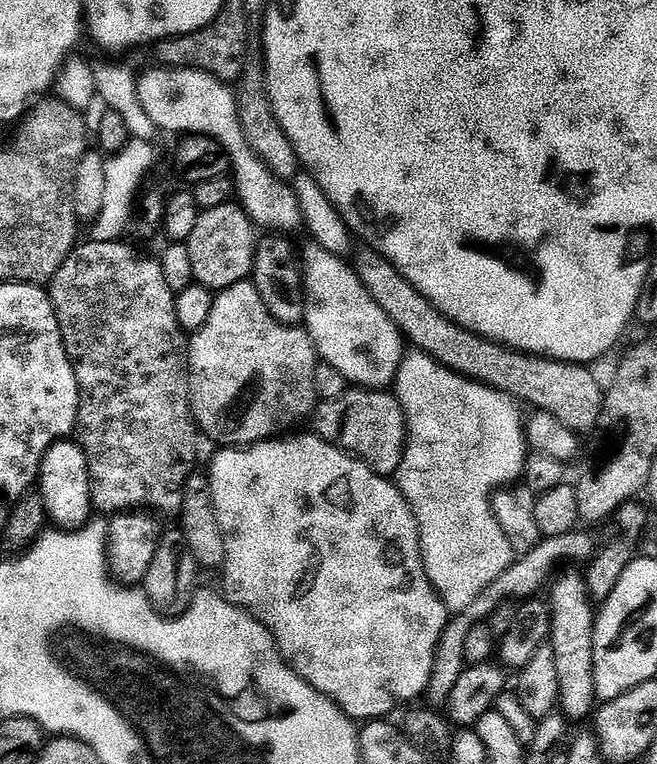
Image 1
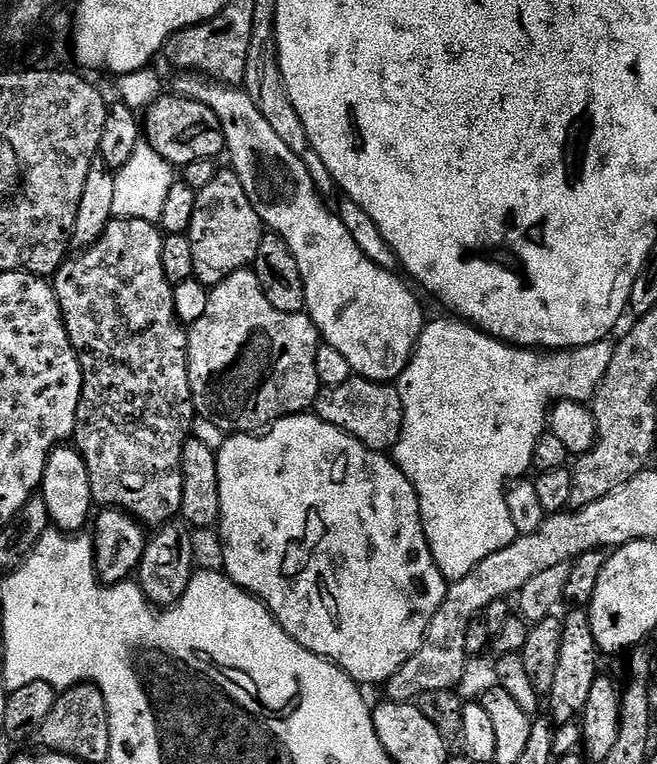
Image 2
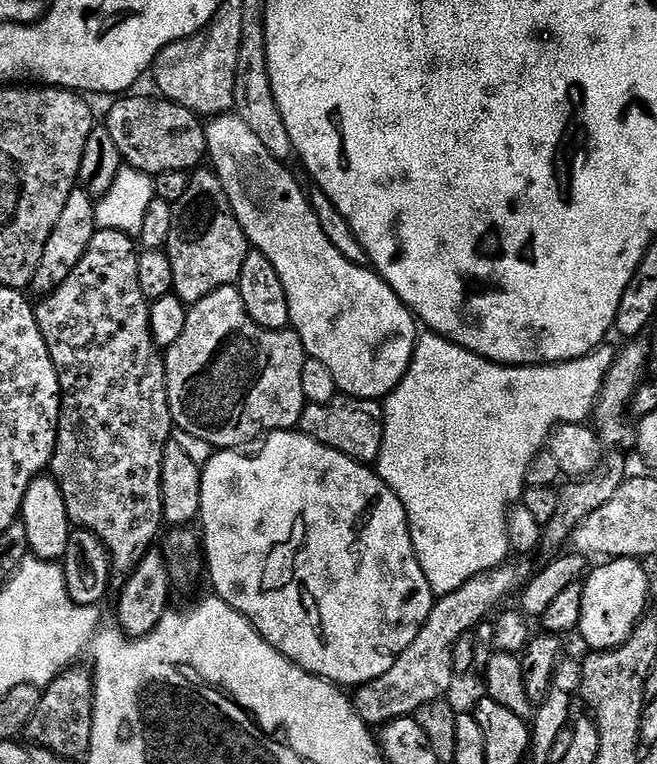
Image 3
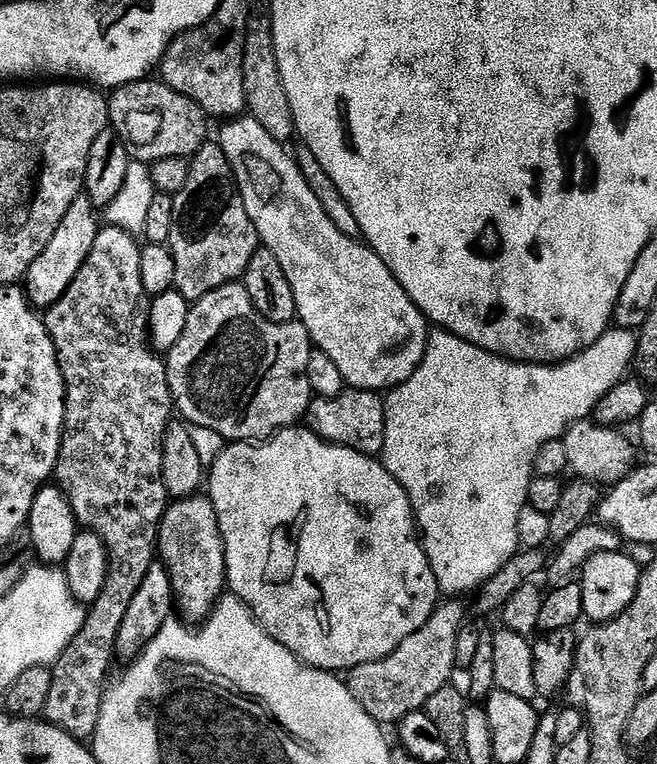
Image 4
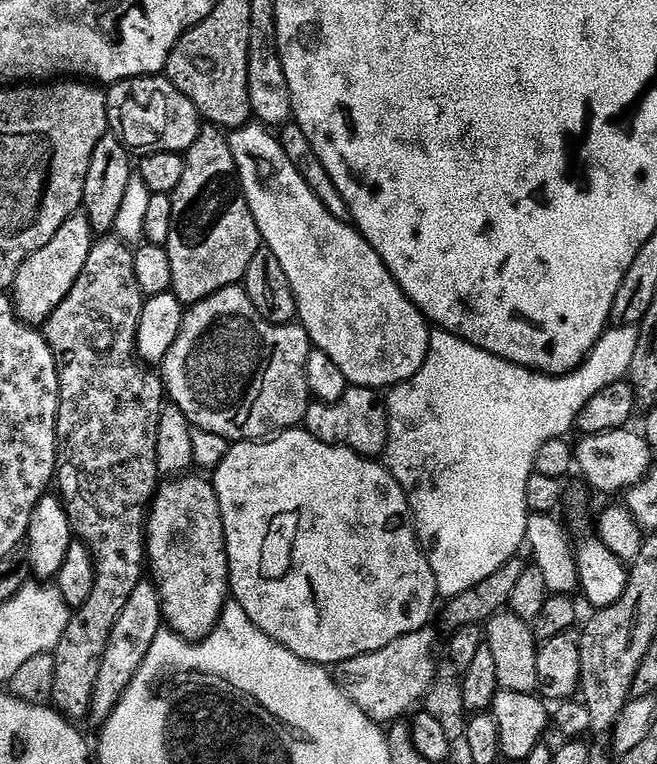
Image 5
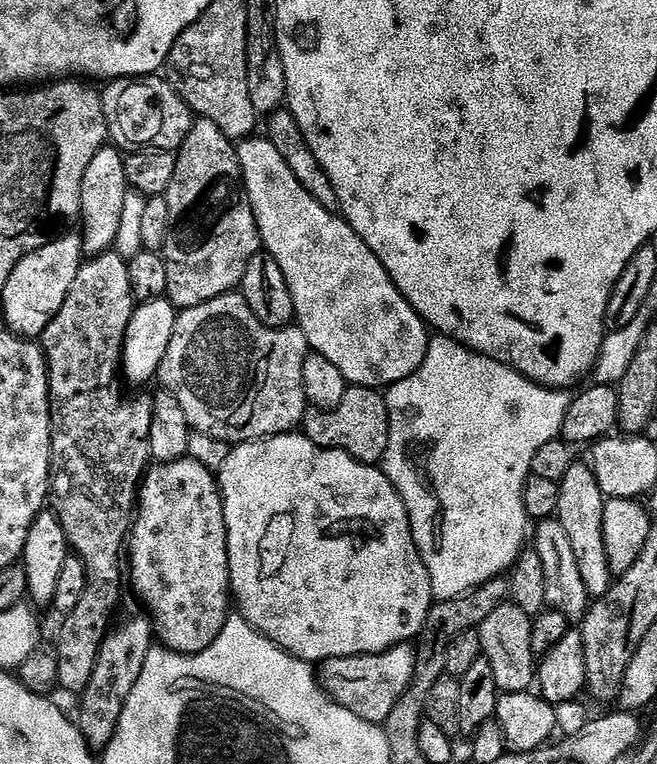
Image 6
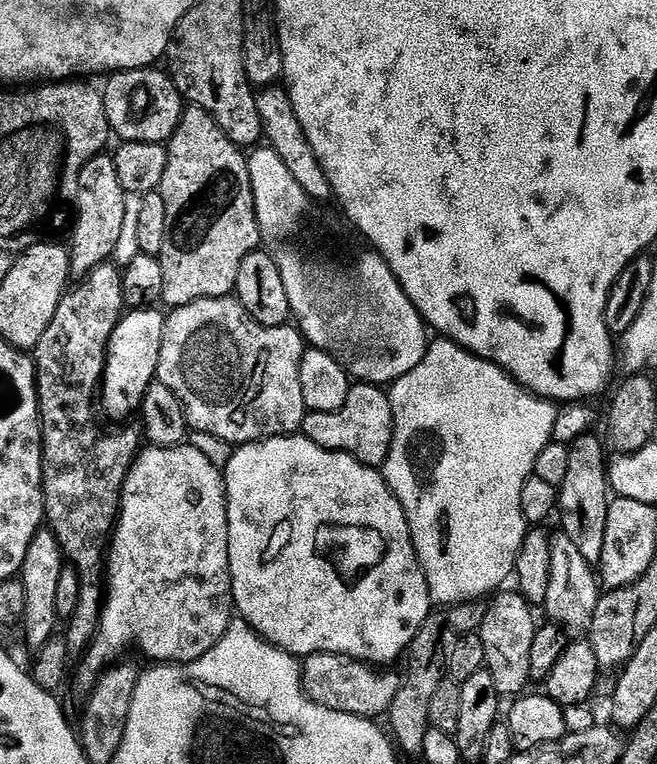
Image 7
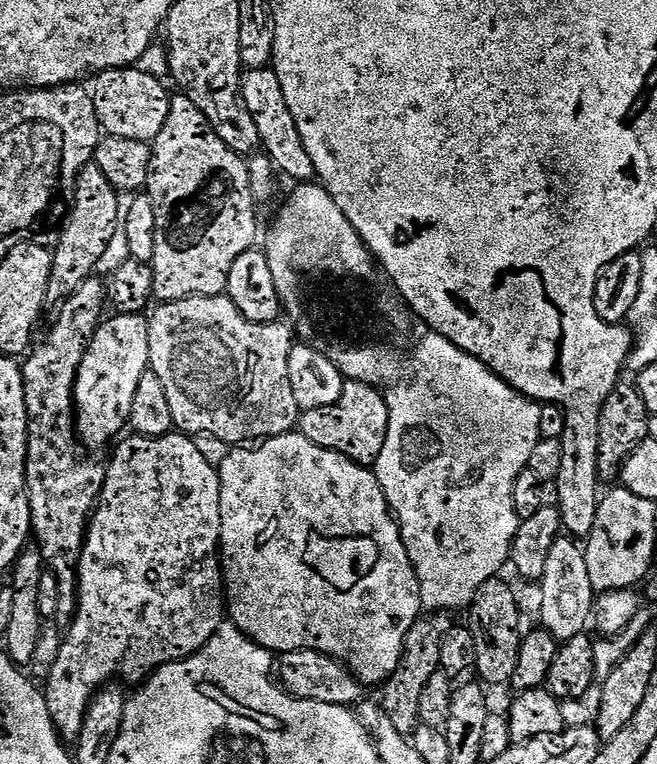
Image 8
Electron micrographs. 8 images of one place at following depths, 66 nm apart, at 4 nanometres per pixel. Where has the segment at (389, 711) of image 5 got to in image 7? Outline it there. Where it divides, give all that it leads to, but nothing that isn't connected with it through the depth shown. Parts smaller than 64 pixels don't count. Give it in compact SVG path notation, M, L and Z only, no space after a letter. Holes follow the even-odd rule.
M315 652L313 656L303 657L302 683L304 691L315 703L347 709L358 716L379 718L389 711L400 688L401 673L388 671L392 670L381 671L363 660L347 660L333 652Z

